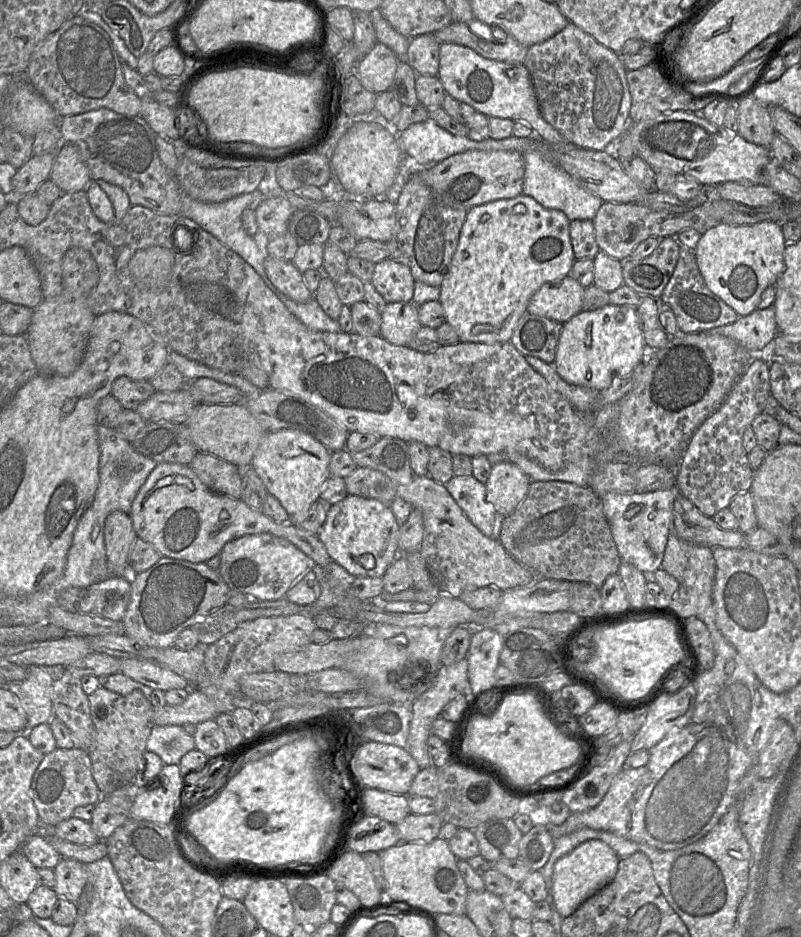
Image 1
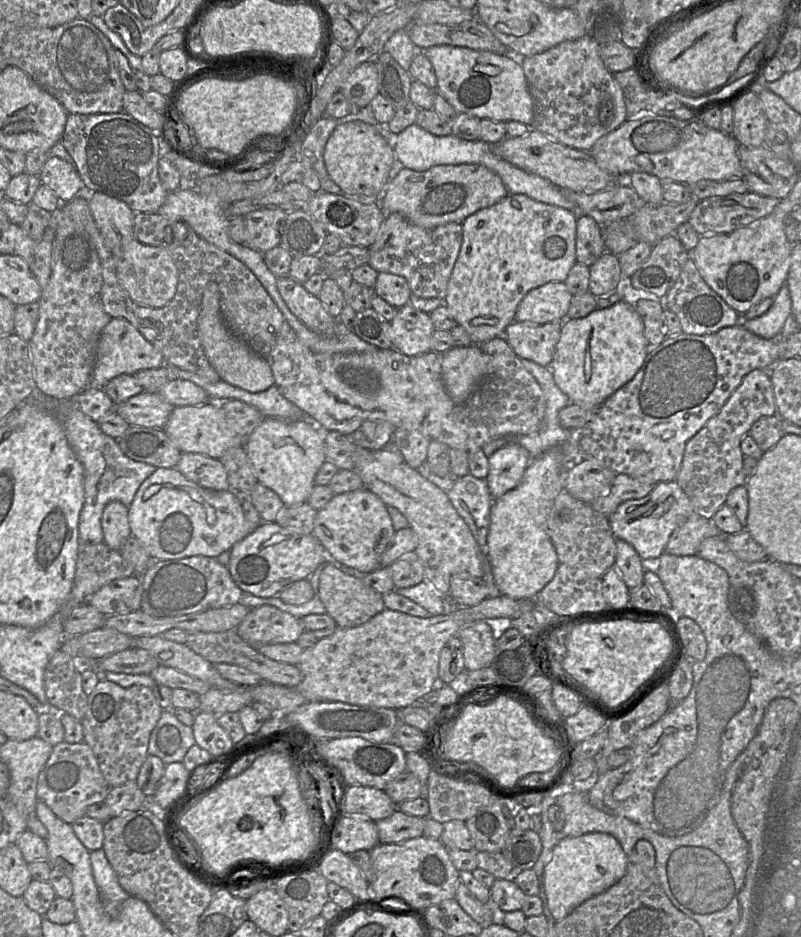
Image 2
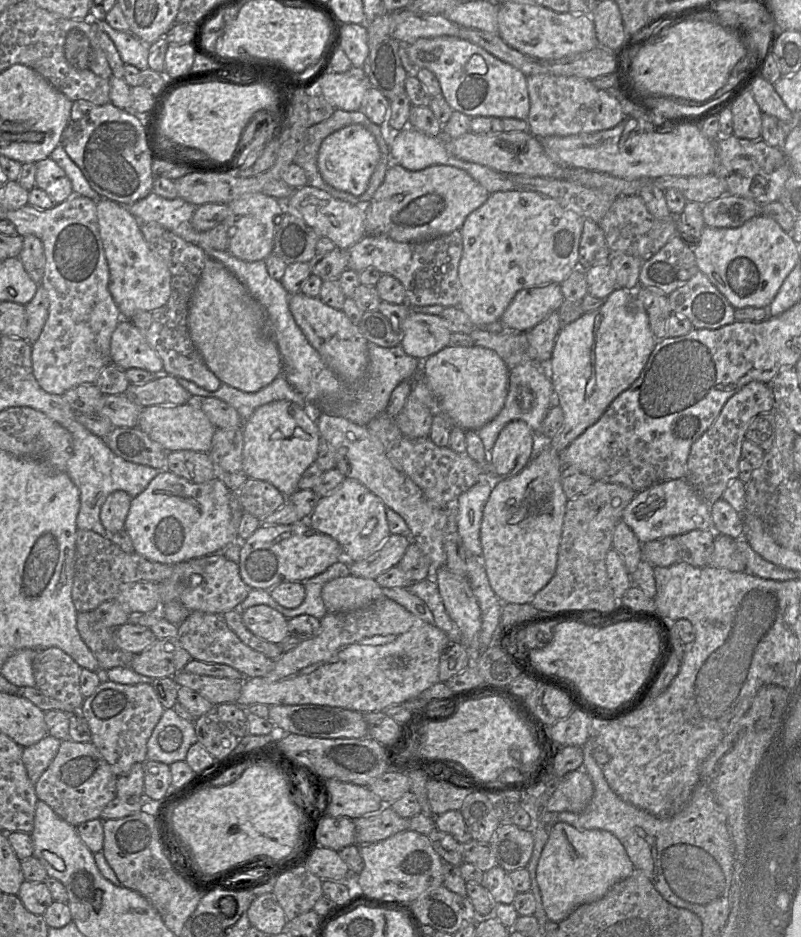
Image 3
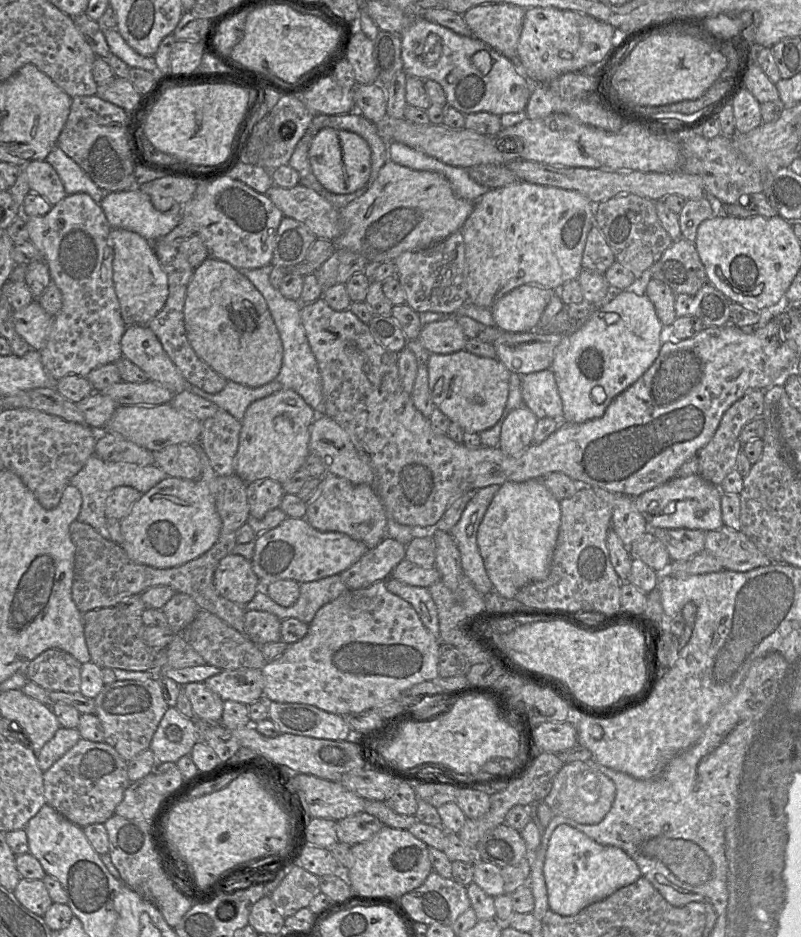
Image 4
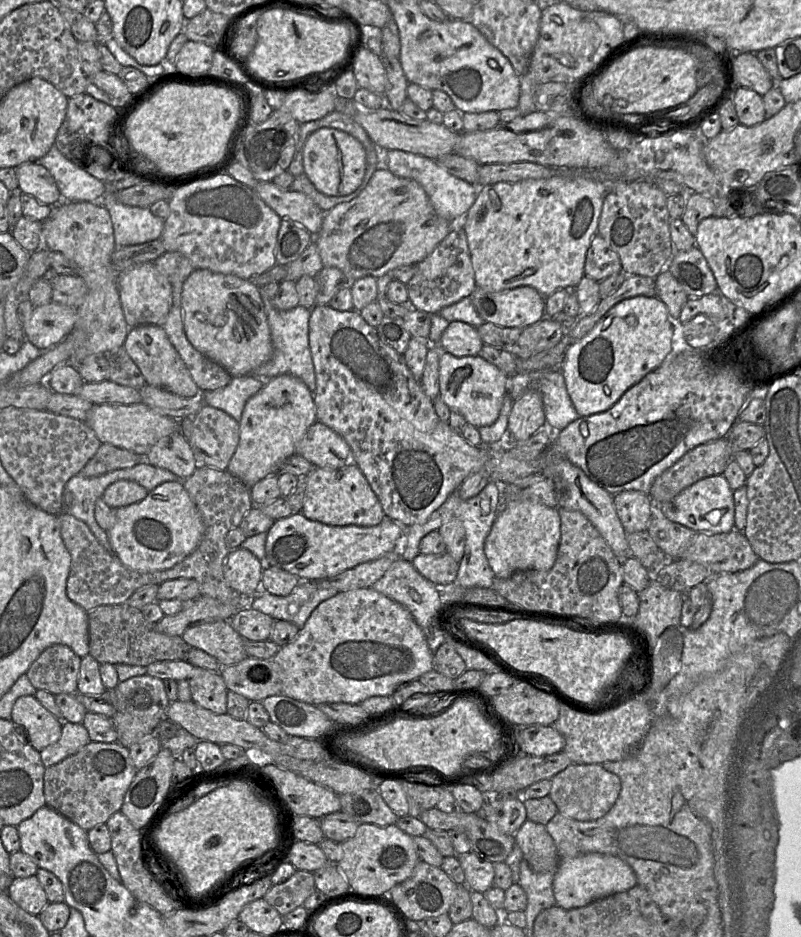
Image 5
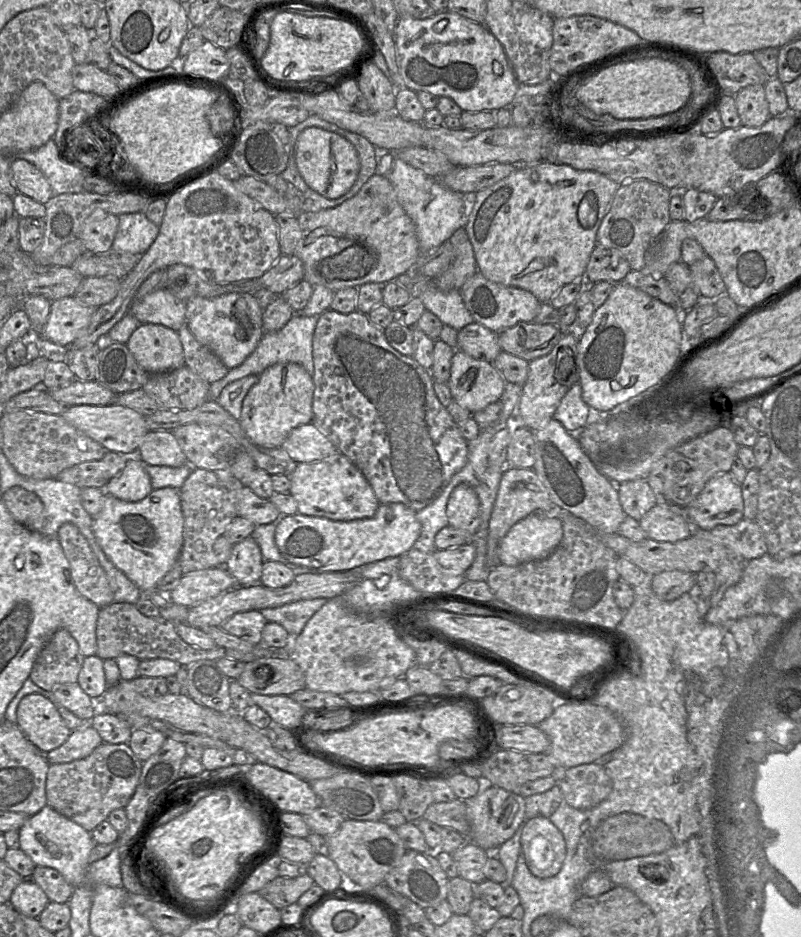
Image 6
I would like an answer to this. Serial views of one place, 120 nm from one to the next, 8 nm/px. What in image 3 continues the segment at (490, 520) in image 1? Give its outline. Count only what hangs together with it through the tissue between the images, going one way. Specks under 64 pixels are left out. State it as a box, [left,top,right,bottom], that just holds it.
[454,471,499,557]

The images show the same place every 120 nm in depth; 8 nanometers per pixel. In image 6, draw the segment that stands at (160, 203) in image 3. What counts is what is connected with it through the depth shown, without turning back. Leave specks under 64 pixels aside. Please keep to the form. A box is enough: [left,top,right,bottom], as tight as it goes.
[112,212,159,255]

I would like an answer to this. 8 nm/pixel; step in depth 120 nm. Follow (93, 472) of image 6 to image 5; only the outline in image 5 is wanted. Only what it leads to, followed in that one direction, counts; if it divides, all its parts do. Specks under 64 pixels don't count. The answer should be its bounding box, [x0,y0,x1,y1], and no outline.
[78,443,145,477]

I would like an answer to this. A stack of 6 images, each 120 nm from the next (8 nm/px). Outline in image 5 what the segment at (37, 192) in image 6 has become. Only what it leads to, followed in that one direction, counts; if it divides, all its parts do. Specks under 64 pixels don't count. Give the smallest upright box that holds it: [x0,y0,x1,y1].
[15,162,63,206]

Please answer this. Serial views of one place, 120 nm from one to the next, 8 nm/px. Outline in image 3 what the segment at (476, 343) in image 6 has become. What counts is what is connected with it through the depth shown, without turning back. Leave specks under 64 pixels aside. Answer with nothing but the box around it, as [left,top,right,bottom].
[400,311,451,361]

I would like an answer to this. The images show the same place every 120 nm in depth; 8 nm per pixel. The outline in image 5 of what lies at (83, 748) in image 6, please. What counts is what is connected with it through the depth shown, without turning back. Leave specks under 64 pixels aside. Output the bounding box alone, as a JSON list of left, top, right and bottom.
[40,722,90,768]

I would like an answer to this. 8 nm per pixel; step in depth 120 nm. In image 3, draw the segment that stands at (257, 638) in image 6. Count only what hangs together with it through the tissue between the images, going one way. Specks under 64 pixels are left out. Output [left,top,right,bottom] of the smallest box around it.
[241,605,289,644]

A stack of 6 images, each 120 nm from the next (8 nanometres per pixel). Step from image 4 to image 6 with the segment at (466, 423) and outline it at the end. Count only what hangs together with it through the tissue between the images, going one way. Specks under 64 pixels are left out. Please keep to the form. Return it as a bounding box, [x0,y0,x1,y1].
[447,349,506,414]

